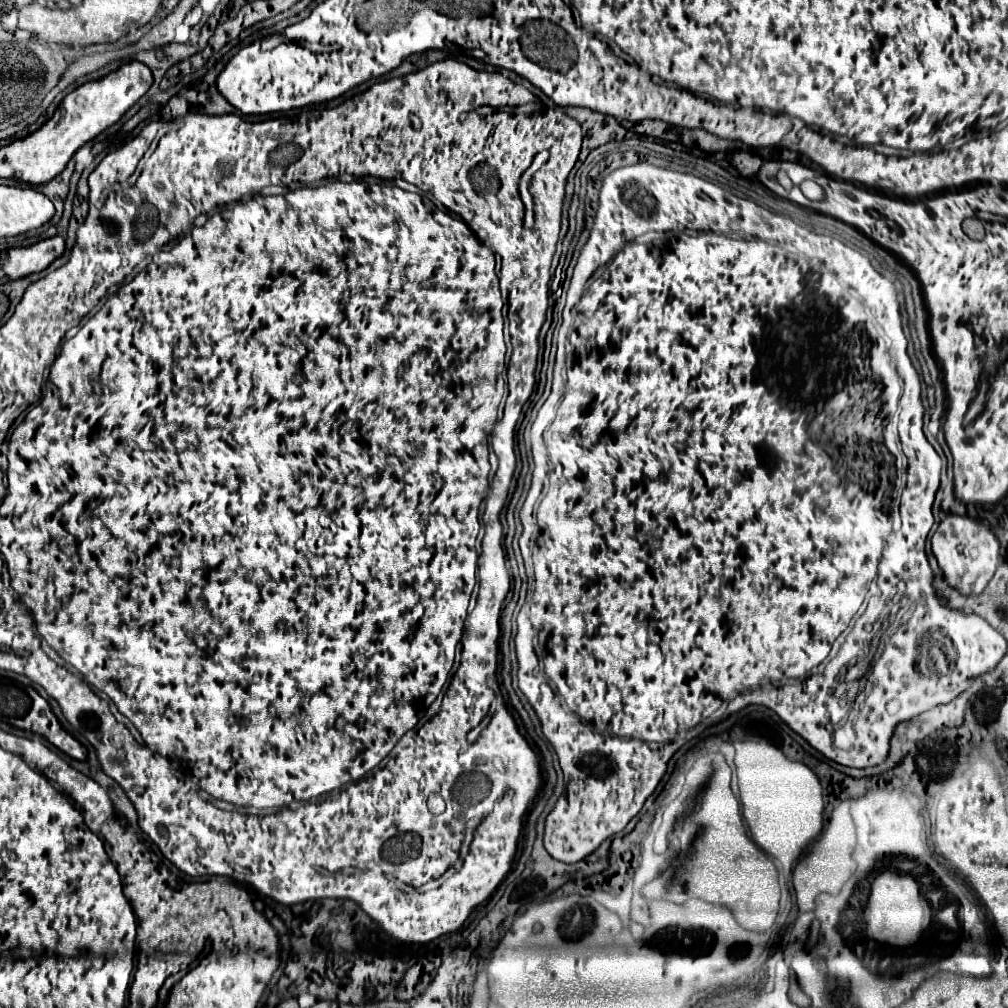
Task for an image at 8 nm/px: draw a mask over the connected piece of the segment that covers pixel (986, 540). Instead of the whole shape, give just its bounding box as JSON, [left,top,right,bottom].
[931,514,1001,596]

